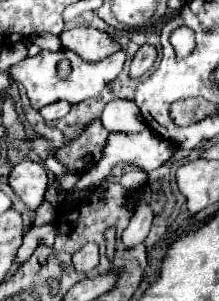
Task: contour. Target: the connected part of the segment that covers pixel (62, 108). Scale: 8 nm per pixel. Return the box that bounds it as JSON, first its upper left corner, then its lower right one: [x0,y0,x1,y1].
[39,101,71,119]

